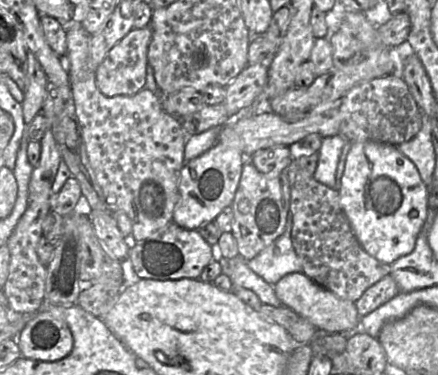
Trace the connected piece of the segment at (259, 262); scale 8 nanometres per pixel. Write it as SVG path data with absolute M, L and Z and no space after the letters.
M289 204L289 214L287 216L286 227L284 232L277 239L275 239L269 246L264 248L257 256L252 258L251 260L246 261L250 269L268 284L271 285L276 284L283 276L287 274L294 273L294 272L302 272L301 261L296 255L292 245L291 229L292 229L292 216L290 213L290 204Z

